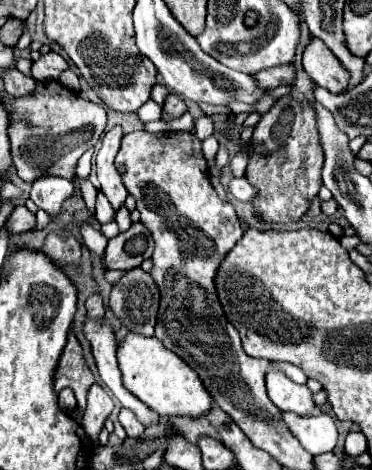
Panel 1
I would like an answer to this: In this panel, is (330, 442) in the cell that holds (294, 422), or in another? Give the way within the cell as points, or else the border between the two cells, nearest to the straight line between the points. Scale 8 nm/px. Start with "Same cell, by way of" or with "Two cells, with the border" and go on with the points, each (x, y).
Same cell, by way of (318, 440)

